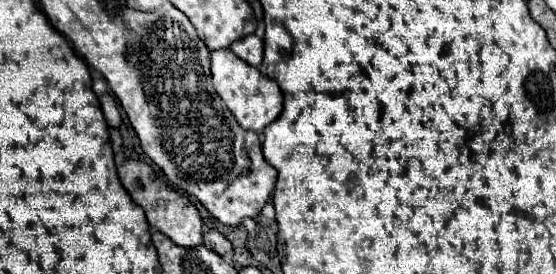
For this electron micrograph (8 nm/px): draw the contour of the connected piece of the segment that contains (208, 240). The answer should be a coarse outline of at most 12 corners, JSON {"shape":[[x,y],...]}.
{"shape":[[217,230],[205,234],[203,242],[209,250],[225,256],[231,242]]}

